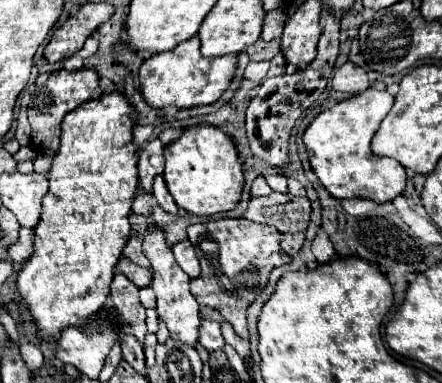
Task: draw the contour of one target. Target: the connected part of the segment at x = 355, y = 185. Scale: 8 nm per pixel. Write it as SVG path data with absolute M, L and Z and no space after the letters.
M368 88L336 106L320 112L304 132L304 144L310 156L310 166L320 184L332 198L372 198L376 202L394 200L406 188L406 170L394 158L376 156L370 150L372 136L380 122L390 112L394 96L386 90Z

